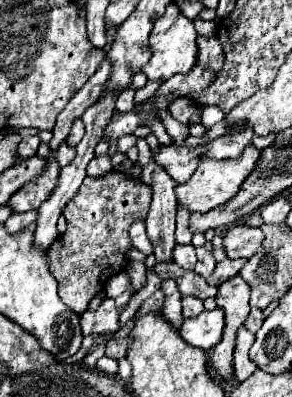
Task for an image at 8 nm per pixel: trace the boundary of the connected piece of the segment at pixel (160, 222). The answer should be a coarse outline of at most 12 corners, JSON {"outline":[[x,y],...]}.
{"outline":[[156,135],[145,139],[152,157],[142,181],[154,191],[146,233],[158,263],[172,263],[176,195],[172,177],[156,165],[162,149]]}

